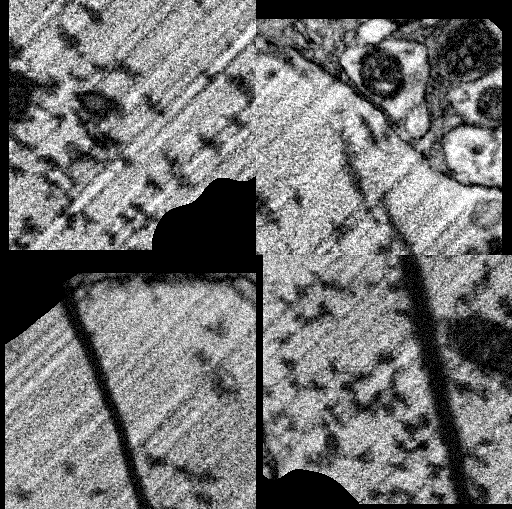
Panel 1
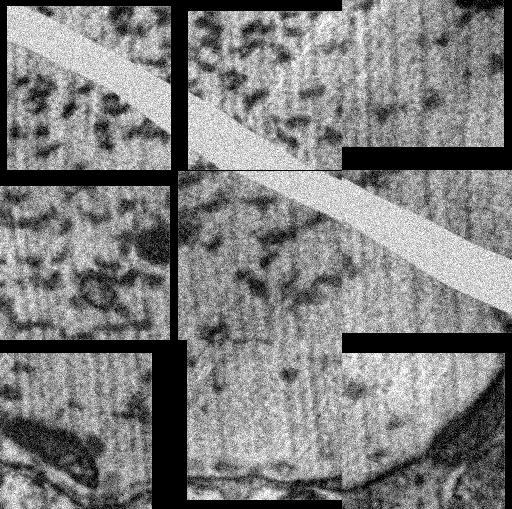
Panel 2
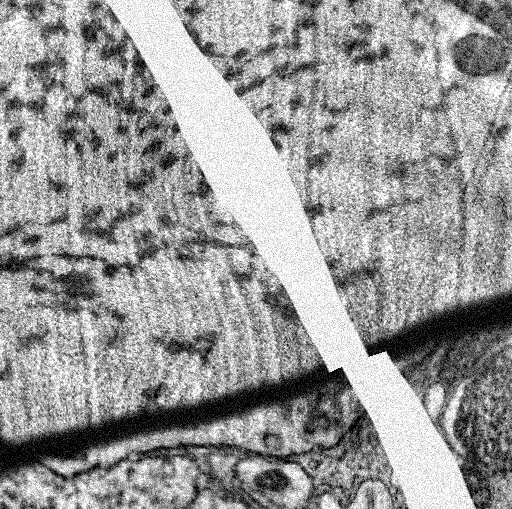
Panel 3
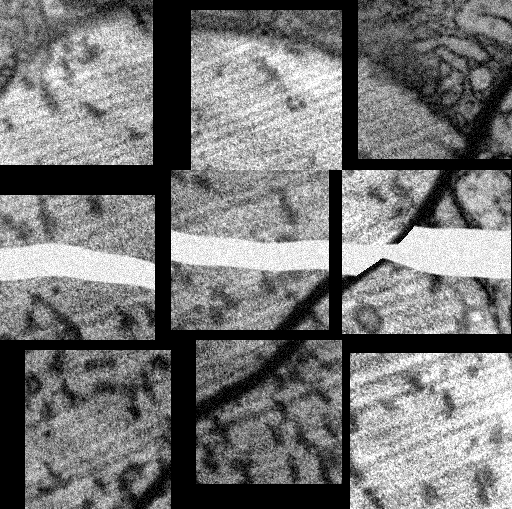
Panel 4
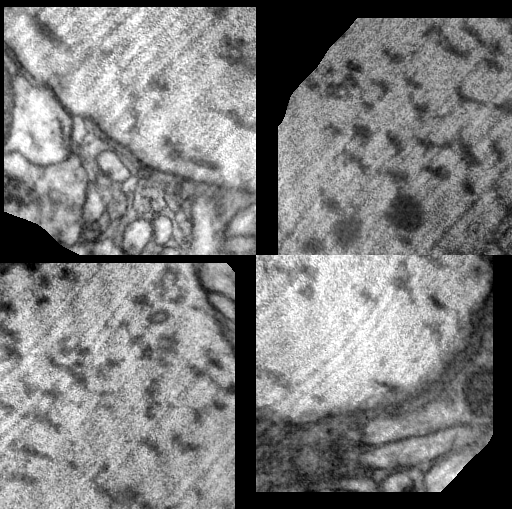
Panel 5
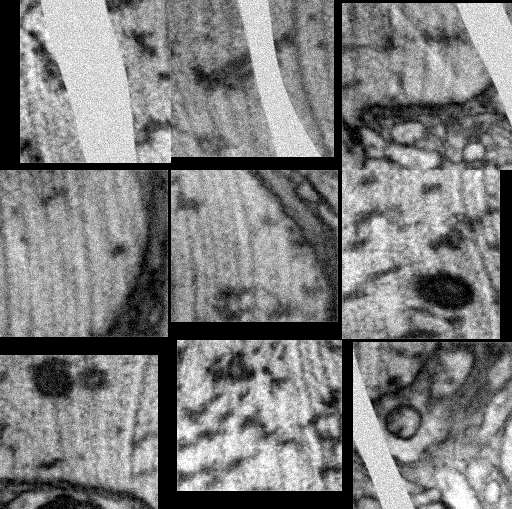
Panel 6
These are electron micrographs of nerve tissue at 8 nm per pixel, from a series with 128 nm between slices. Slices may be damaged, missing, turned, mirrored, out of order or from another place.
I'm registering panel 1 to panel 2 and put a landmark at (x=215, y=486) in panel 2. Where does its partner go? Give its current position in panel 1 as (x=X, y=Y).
(x=432, y=155)

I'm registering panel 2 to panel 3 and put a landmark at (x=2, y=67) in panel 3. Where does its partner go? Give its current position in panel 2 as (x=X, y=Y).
(x=19, y=83)

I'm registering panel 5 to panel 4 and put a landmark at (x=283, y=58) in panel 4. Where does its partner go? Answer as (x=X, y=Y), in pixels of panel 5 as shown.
(x=326, y=418)

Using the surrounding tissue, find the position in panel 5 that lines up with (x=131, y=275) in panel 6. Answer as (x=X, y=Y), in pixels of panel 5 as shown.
(x=349, y=393)

